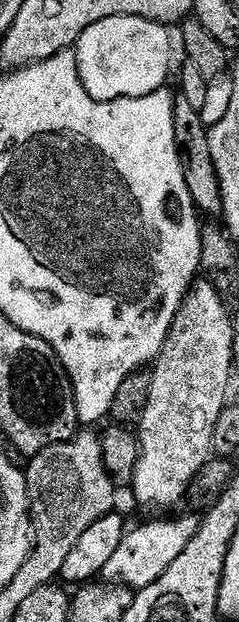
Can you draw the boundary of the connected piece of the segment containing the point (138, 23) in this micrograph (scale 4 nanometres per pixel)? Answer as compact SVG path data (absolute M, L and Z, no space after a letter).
M112 17L99 23L91 23L77 40L77 70L87 95L96 101L118 101L128 97L146 97L162 88L169 77L169 60L173 57L173 45L169 42L170 30L157 21L142 17Z

